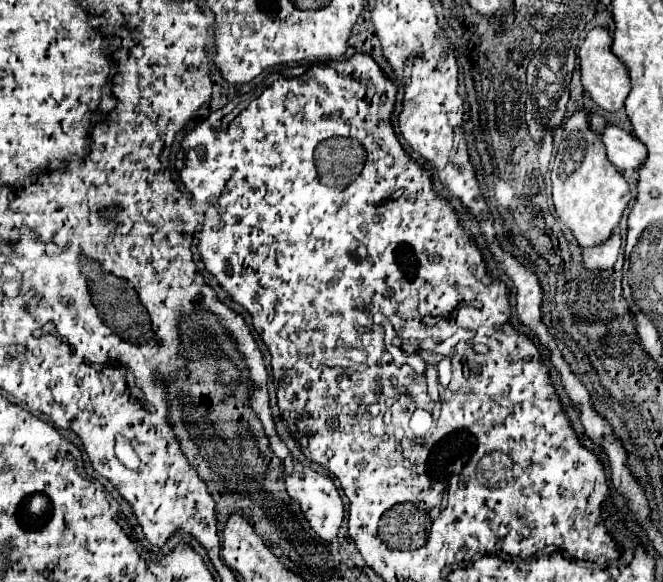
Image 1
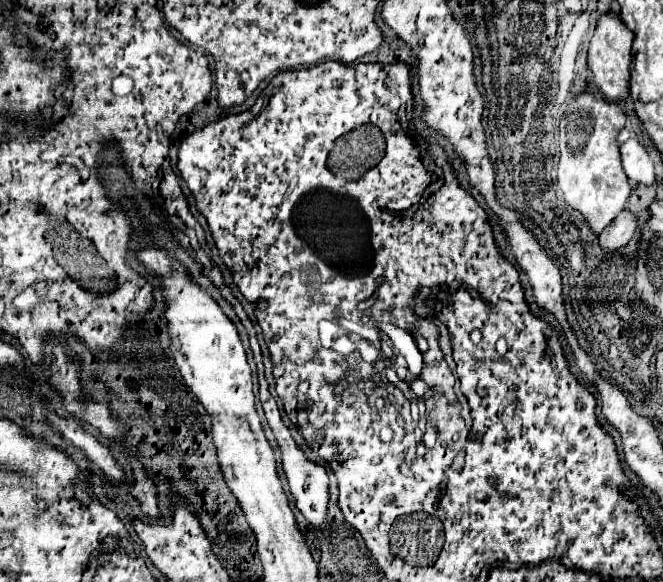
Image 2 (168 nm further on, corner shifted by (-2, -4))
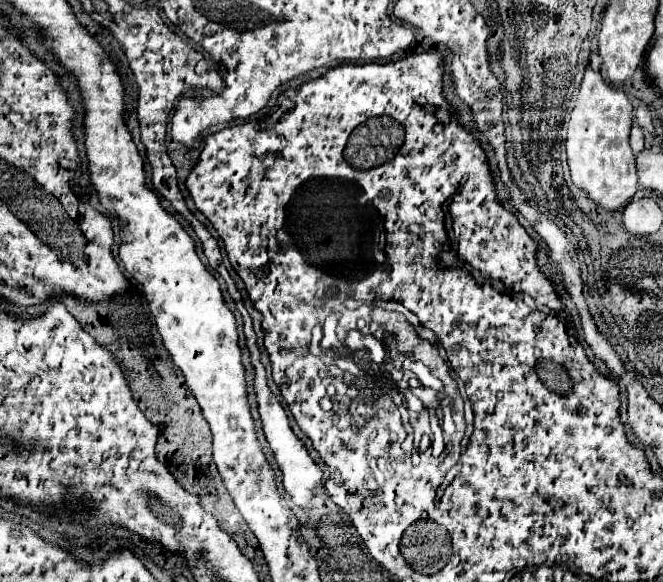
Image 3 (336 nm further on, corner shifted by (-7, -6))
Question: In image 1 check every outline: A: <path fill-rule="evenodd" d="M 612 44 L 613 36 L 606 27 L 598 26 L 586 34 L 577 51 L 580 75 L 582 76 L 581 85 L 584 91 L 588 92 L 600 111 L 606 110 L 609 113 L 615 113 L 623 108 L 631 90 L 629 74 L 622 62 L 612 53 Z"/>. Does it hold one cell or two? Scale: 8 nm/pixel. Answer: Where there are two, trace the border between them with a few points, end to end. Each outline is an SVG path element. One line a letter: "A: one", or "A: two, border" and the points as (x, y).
A: one

